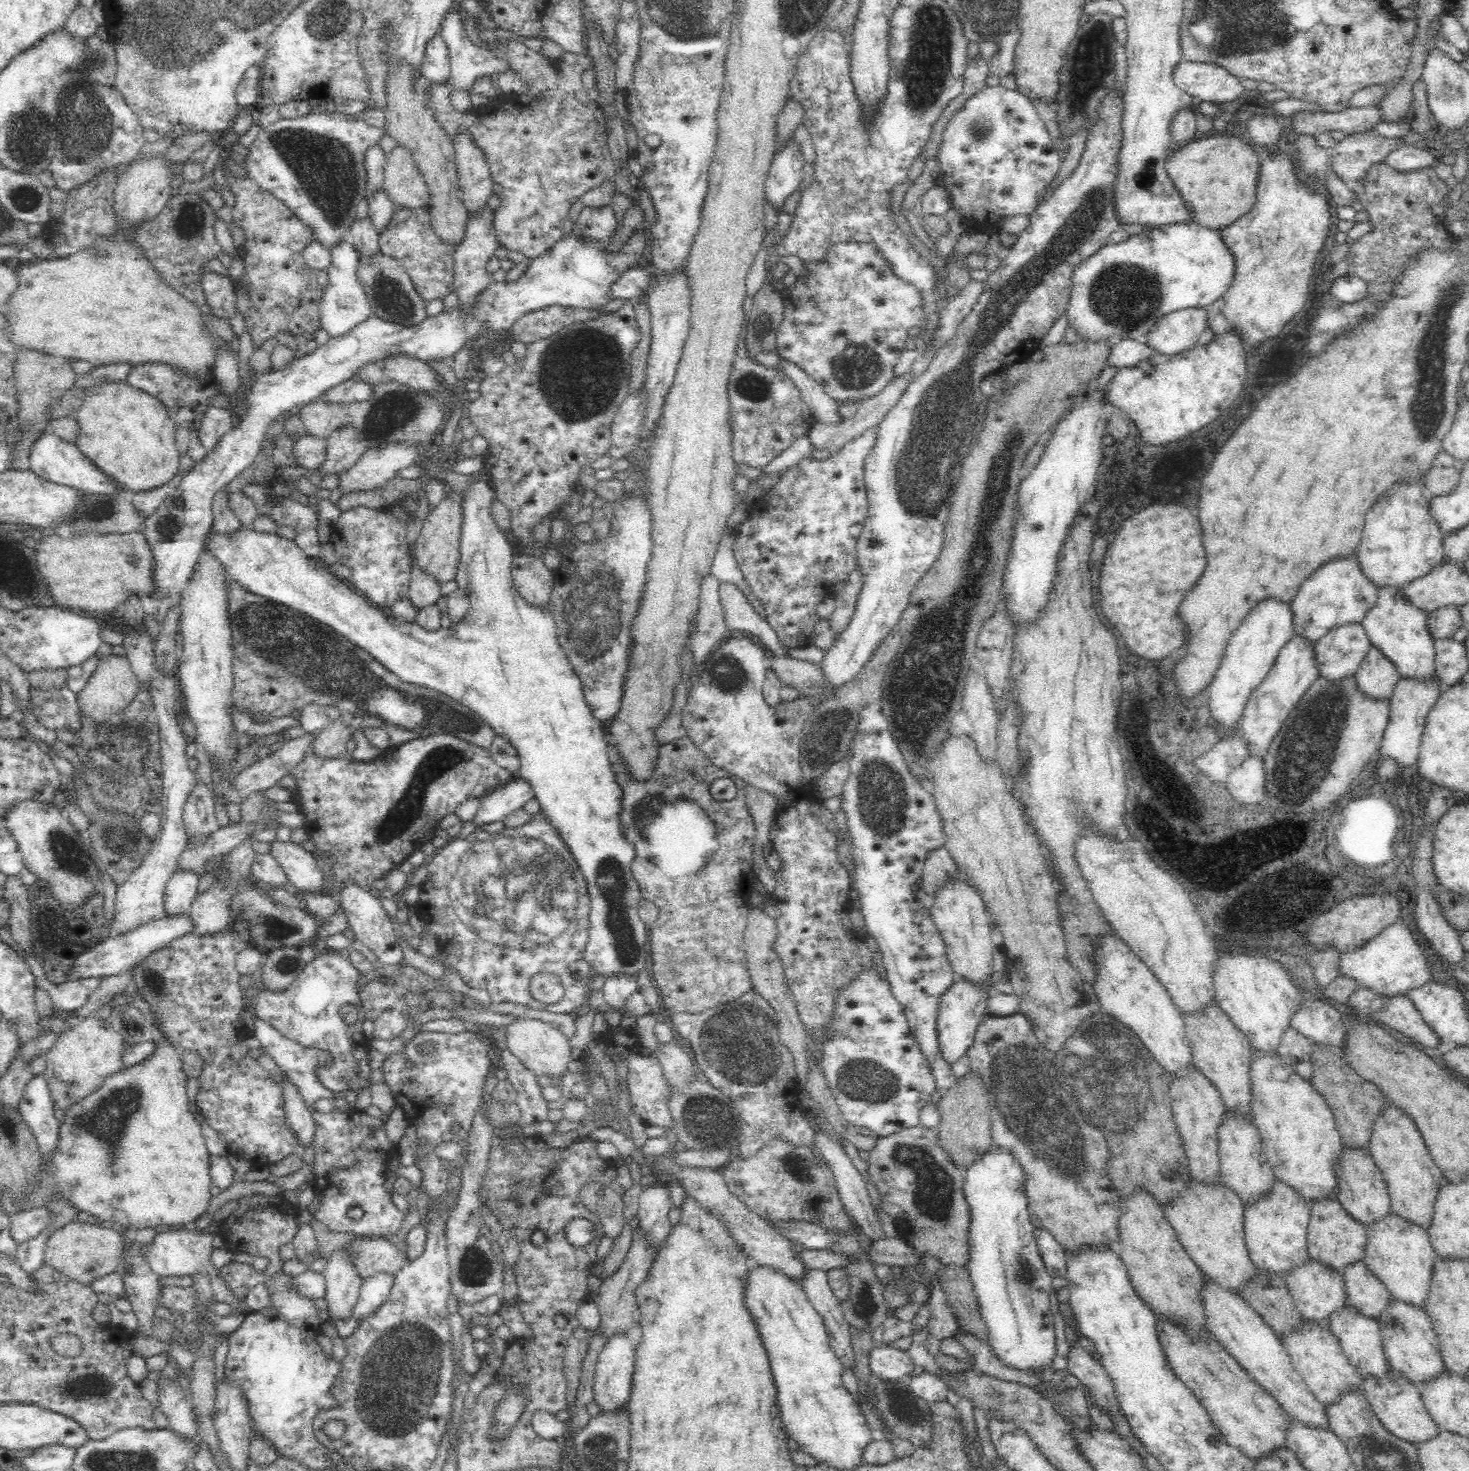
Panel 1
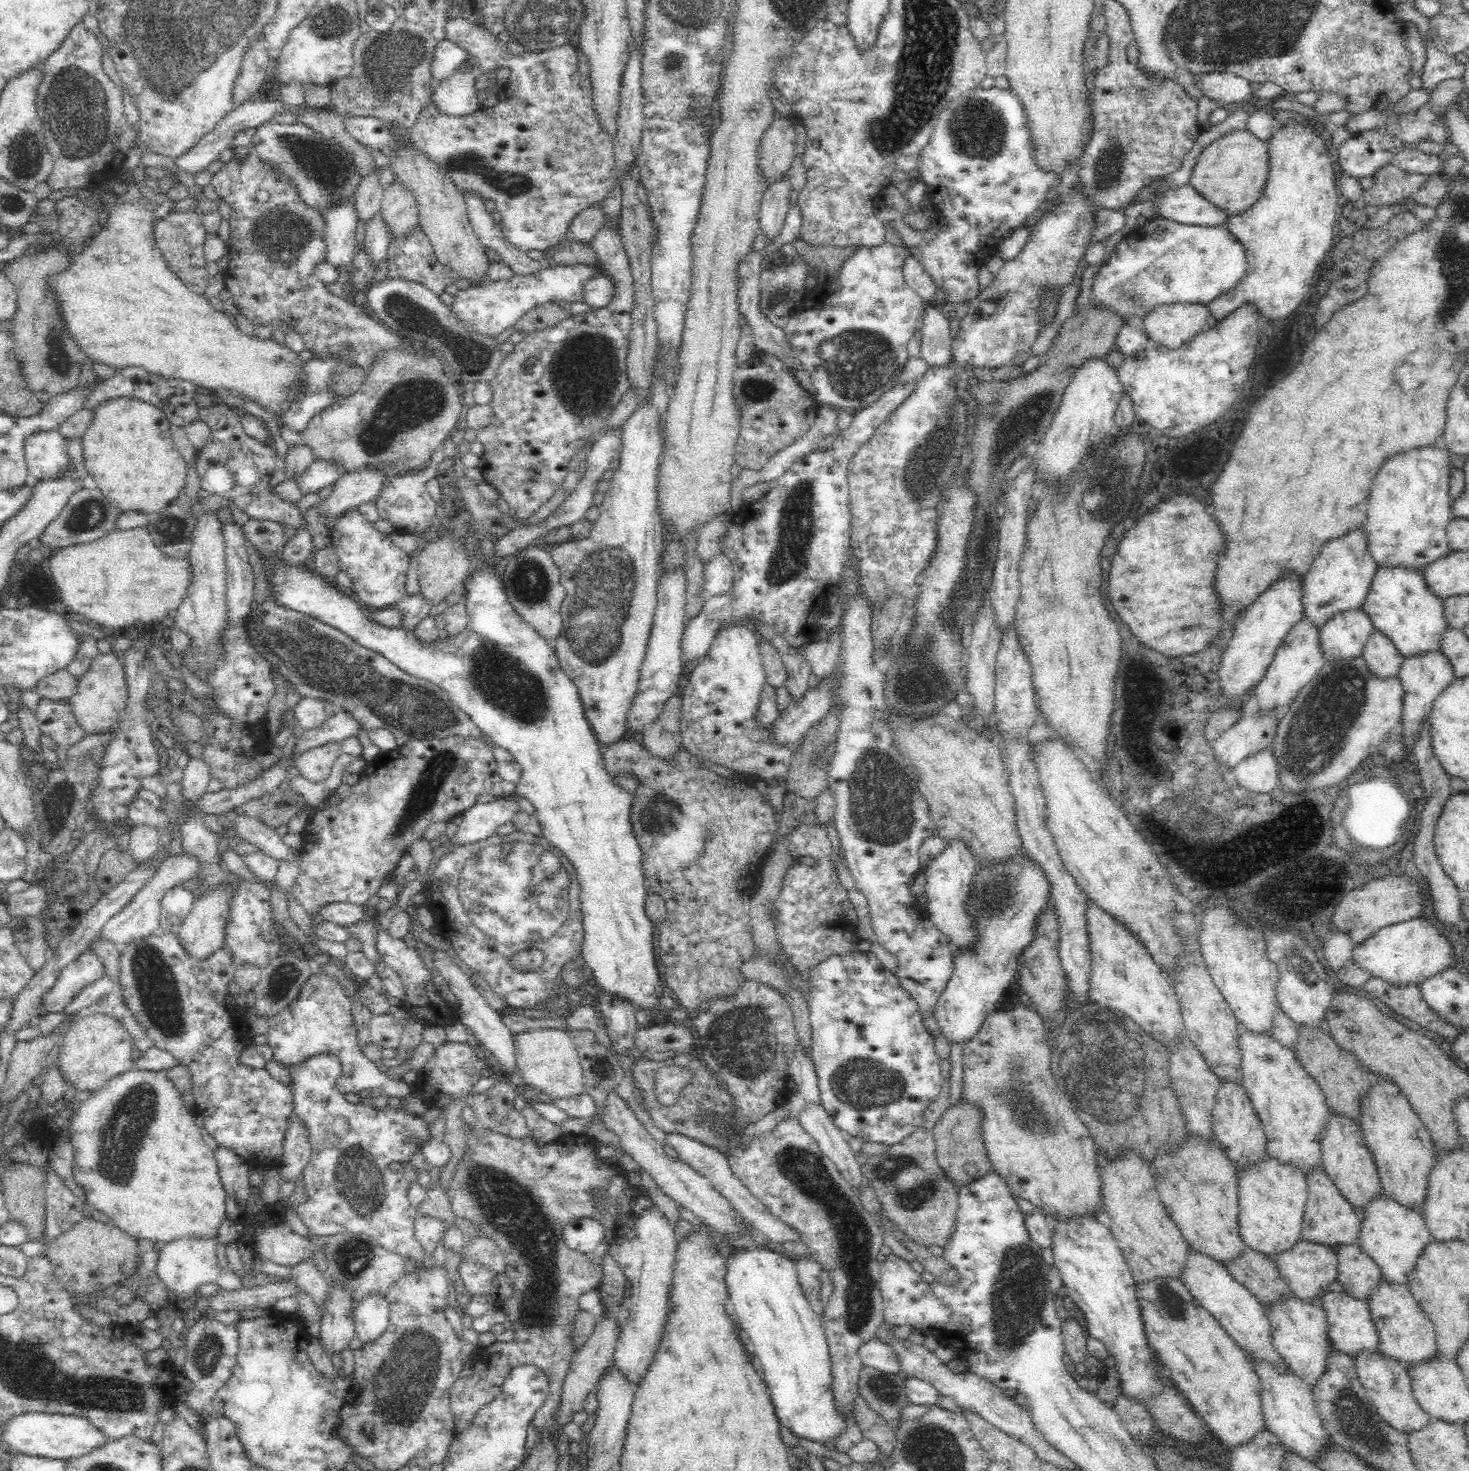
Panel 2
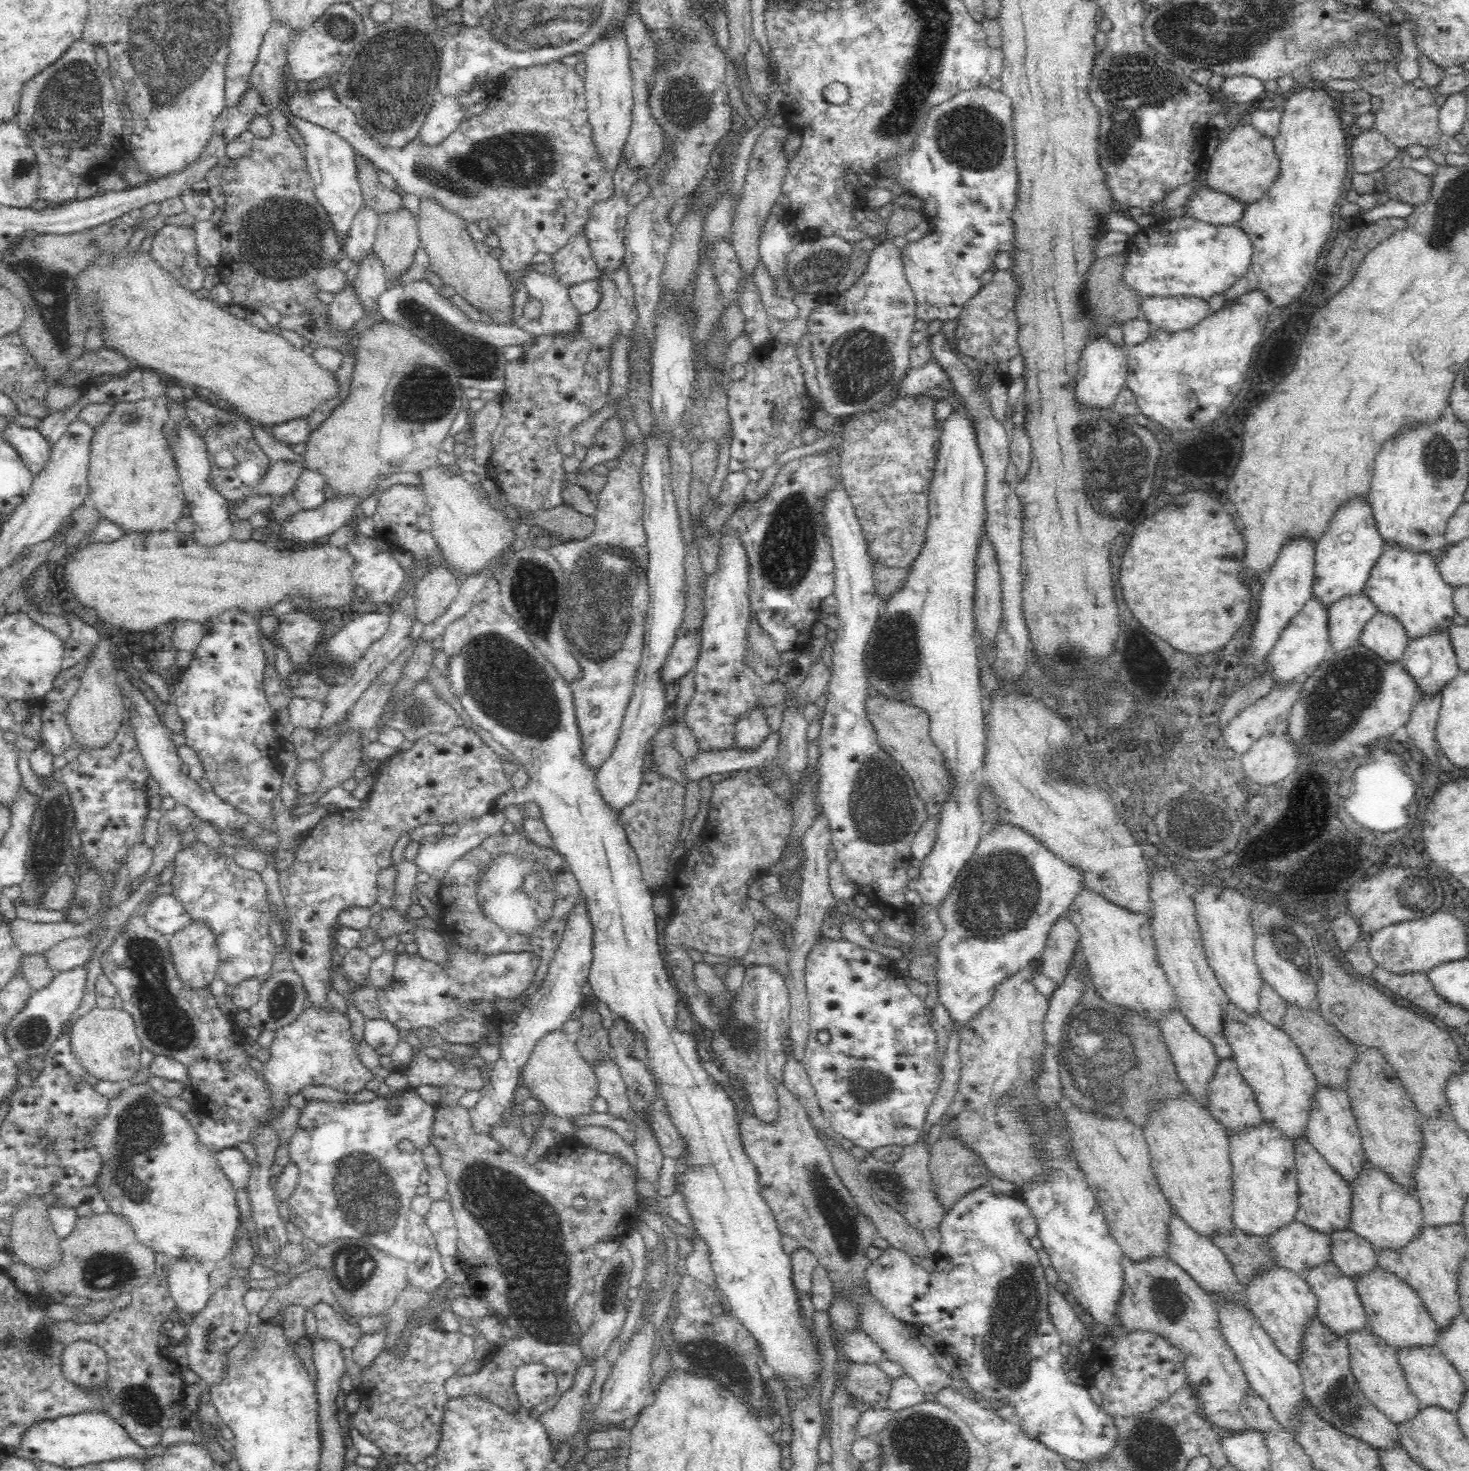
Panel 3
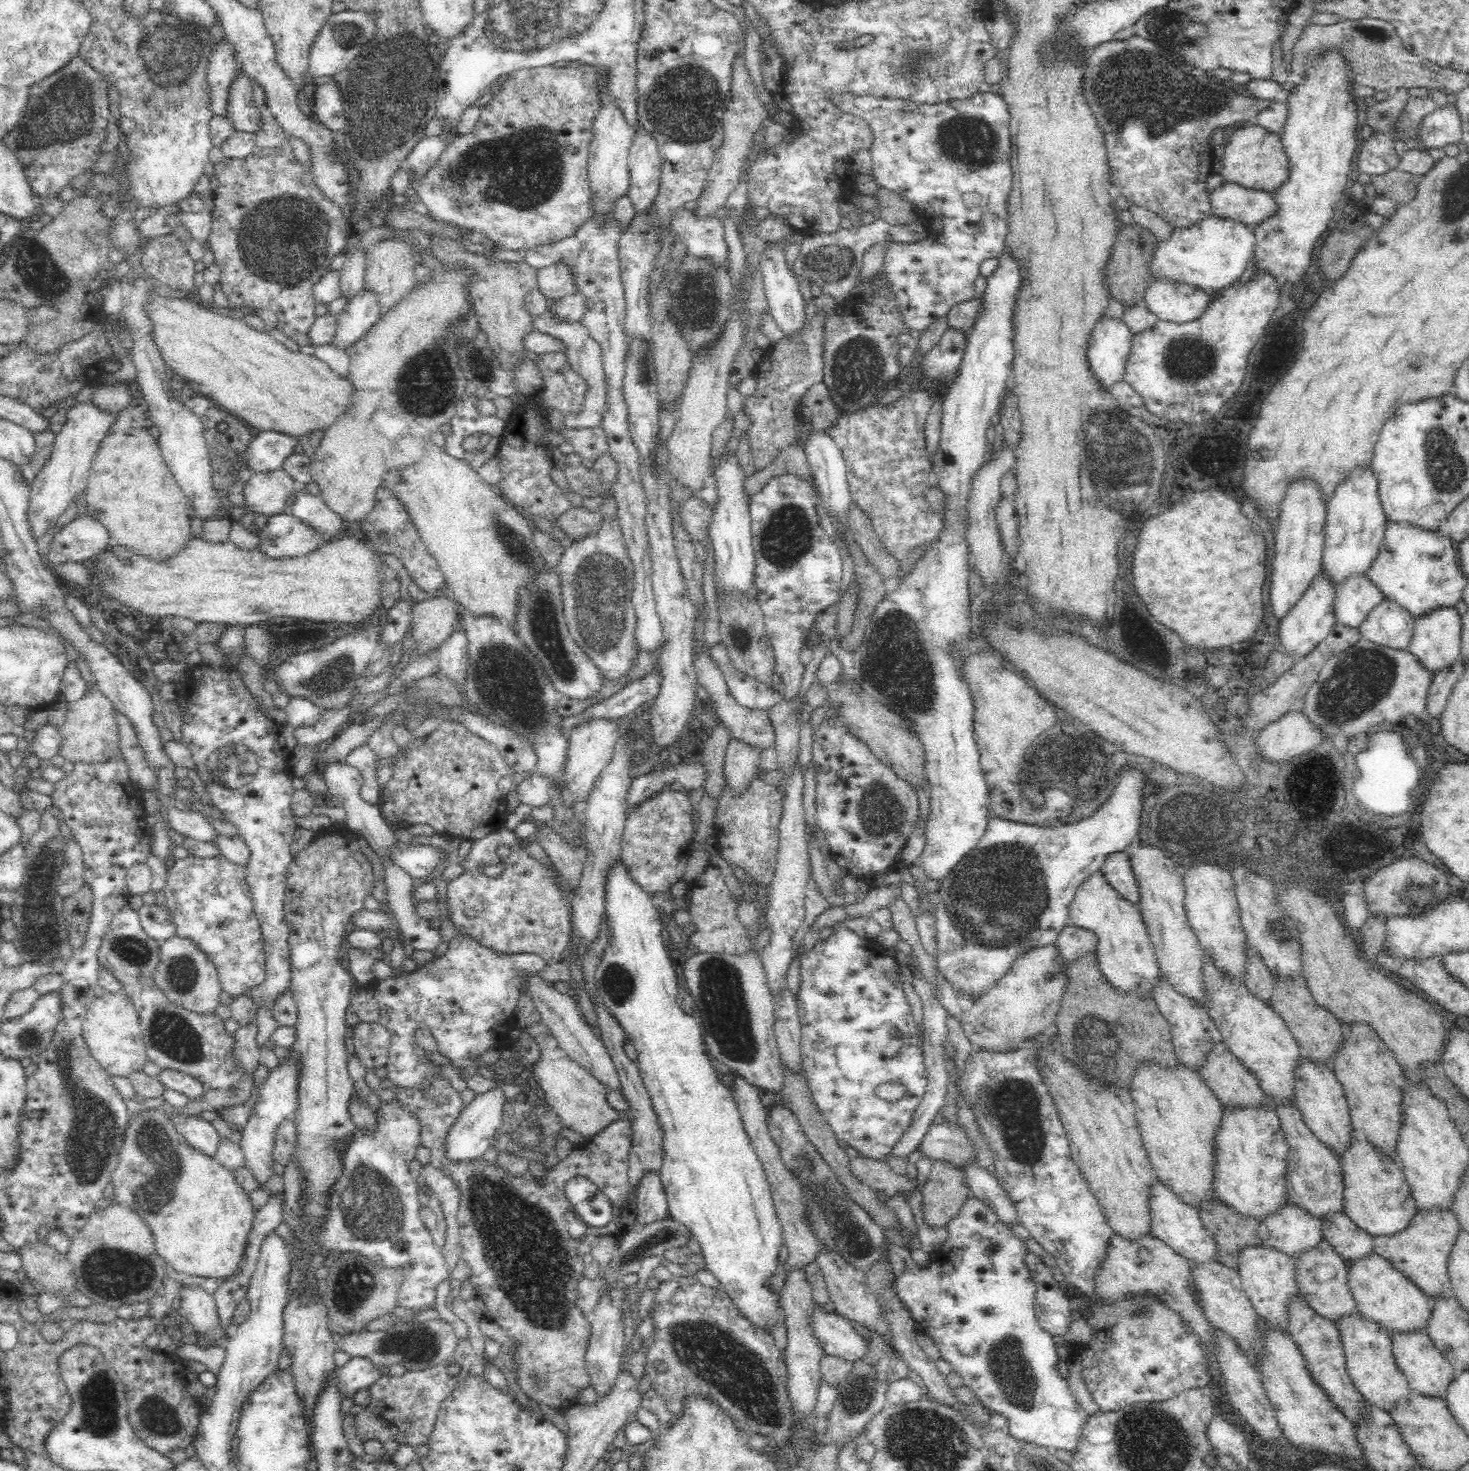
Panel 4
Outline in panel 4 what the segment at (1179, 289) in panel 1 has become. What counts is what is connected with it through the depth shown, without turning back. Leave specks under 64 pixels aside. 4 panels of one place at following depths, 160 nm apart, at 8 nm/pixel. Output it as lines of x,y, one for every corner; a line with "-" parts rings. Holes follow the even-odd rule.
1208,217
1190,228
1173,229
1172,237
1166,242
1158,242
1158,250
1150,262
1152,276
1166,277
1173,281
1184,281
1206,291
1217,291
1239,280
1246,265
1255,252
1255,232
1249,225
1230,217

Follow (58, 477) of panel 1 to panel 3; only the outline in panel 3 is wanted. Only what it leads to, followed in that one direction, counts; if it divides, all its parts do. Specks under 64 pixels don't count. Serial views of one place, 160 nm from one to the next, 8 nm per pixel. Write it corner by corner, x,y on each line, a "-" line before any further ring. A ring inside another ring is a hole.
9,421
2,432
2,439
18,453
18,457
34,477
46,466
51,447
36,428
24,428

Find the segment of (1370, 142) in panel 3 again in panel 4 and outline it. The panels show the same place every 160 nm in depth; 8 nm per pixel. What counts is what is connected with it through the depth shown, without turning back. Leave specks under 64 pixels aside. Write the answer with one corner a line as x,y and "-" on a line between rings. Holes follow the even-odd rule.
1374,132
1368,140
1362,141
1360,146
1358,172
1371,176
1386,174
1398,168
1400,159
1390,135

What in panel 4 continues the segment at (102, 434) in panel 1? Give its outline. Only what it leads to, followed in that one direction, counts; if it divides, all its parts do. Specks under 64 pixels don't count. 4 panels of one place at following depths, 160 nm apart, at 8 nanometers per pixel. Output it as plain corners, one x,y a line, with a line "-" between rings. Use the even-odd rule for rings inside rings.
135,395
132,402
120,411
108,437
102,440
88,474
84,498
88,503
88,516
106,528
111,543
123,546
135,555
164,562
186,548
186,544
194,537
190,532
190,523
199,515
164,463
156,440
149,433
151,426
145,399

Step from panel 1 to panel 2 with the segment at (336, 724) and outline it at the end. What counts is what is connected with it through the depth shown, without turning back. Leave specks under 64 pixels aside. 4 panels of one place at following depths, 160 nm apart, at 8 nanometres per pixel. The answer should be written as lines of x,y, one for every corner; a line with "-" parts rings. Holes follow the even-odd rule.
337,744
311,748
295,758
294,768
304,780
318,784
330,776
332,765
341,752
341,747

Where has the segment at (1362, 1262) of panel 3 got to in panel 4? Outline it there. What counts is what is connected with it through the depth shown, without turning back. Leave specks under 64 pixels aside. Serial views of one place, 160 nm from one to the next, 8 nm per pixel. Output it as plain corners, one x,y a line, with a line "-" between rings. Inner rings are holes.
1344,1210
1323,1214
1319,1219
1323,1237
1348,1263
1373,1251
1373,1236
1358,1227

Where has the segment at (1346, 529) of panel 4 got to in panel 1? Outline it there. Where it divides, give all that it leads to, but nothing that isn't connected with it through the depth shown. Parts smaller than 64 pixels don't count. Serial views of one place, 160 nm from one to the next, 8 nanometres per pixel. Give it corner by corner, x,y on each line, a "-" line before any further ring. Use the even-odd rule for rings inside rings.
1357,551
1331,557
1304,580
1297,595
1291,600
1294,632
1301,633
1314,643
1331,628
1362,622
1366,612
1374,606
1377,590
1377,584
1364,573

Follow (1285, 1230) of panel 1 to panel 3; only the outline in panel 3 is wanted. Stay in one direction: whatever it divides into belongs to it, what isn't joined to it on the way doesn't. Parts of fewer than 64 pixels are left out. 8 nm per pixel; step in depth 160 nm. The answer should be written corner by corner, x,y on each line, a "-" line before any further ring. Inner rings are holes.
1268,1121
1242,1125
1229,1132
1231,1220
1242,1233
1268,1236
1295,1218
1298,1208
1293,1142

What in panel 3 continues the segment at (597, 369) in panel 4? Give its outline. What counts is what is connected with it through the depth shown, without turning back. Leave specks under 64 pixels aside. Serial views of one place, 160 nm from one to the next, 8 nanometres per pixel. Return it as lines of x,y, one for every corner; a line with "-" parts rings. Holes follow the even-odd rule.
527,263
525,268
526,278
524,278
525,288
530,297
537,298
542,305
541,313
532,320
523,321
520,326
522,329
538,336
561,336
562,338
574,338
576,334
580,334
580,316
581,314
574,308
571,303
568,291
569,289
558,284
552,275
540,274
529,268

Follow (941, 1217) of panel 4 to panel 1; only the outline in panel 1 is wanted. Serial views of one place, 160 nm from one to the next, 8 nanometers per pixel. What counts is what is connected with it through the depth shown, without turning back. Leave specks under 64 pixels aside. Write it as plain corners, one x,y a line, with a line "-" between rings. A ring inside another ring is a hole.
970,1071
957,1078
936,1107
941,1115
938,1128
935,1129
938,1146
946,1152
954,1166
966,1171
993,1146
988,1091
977,1076
971,1076

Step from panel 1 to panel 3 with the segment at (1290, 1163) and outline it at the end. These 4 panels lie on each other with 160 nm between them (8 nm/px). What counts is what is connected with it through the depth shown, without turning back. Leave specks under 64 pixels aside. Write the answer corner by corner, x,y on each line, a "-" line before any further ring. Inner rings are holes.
1229,1002
1223,1016
1223,1035
1230,1045
1238,1069
1253,1088
1264,1121
1284,1131
1293,1140
1305,1134
1309,1100
1317,1081
1305,1062
1298,1045
1278,1025
1264,1020
1261,1014
1246,1012

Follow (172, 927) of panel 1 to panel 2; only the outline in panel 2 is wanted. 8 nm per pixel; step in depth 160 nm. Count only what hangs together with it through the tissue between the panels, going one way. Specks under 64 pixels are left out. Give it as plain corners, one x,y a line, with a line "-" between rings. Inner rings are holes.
86,950
60,972
54,986
44,994
42,1002
26,1025
40,1028
42,1016
62,1014
84,988
99,980
104,973
105,969
100,959

